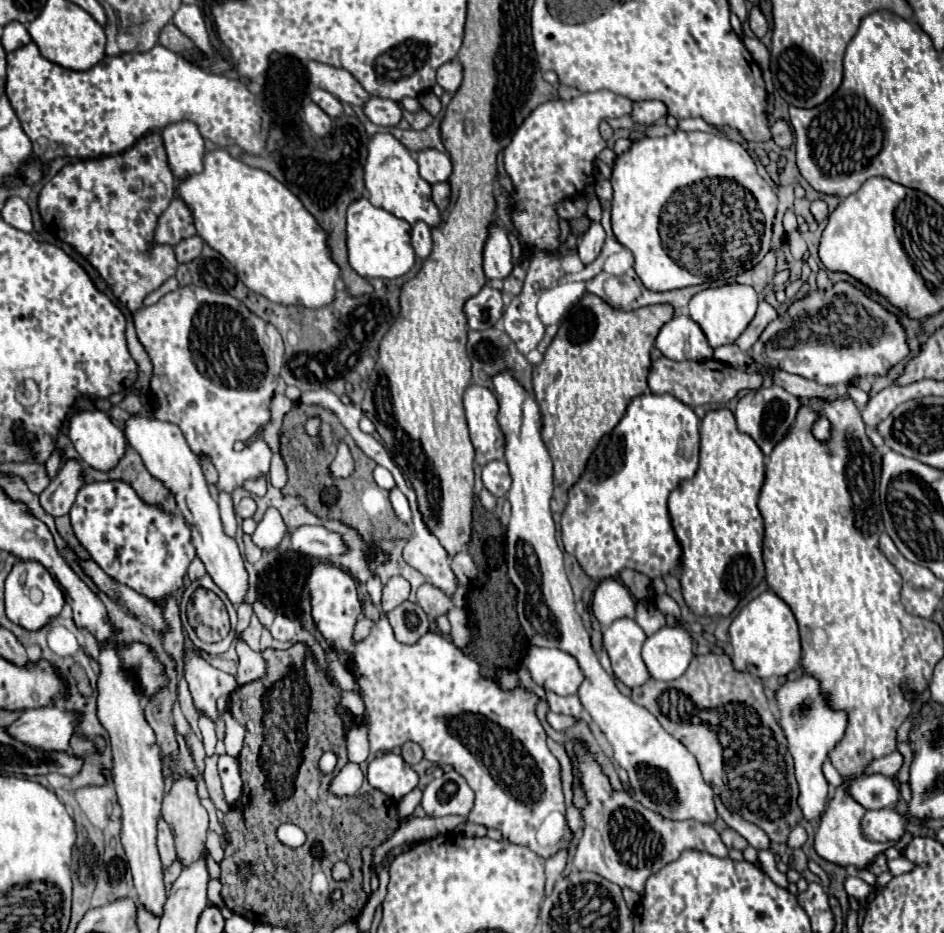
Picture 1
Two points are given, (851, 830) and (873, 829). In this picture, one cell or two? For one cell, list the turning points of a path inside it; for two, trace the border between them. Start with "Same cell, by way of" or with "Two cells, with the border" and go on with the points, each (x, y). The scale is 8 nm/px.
Two cells, with the border (867, 810), (861, 822), (864, 835), (870, 841), (877, 841), (882, 843), (895, 842)

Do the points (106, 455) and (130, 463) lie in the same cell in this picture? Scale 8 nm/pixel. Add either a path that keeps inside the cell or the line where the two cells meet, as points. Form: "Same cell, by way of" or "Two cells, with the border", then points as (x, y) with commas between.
Two cells, with the border (83, 464), (89, 465), (94, 469), (99, 469), (100, 471), (109, 471), (118, 464), (118, 461), (120, 459), (122, 459), (127, 444)

